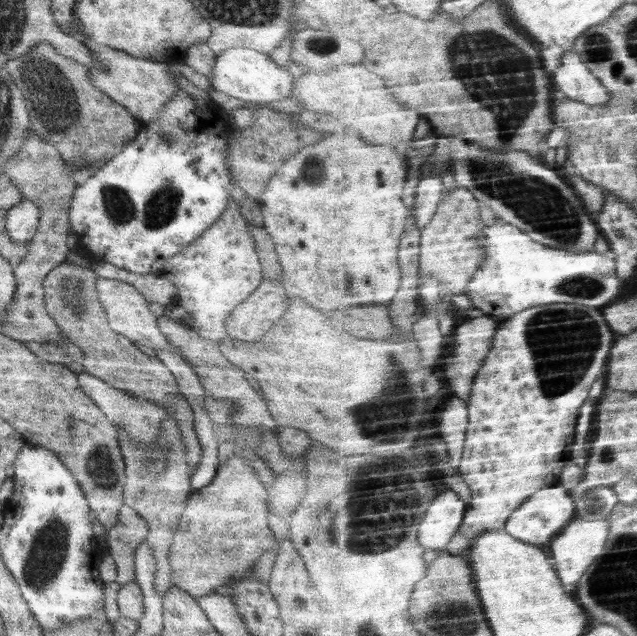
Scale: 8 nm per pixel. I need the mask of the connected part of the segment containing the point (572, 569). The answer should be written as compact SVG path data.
M576 515L571 525L554 540L554 543L548 546L556 563L558 574L561 575L566 587L575 589L579 585L589 567L603 554L610 540L611 532L610 517L588 520Z

